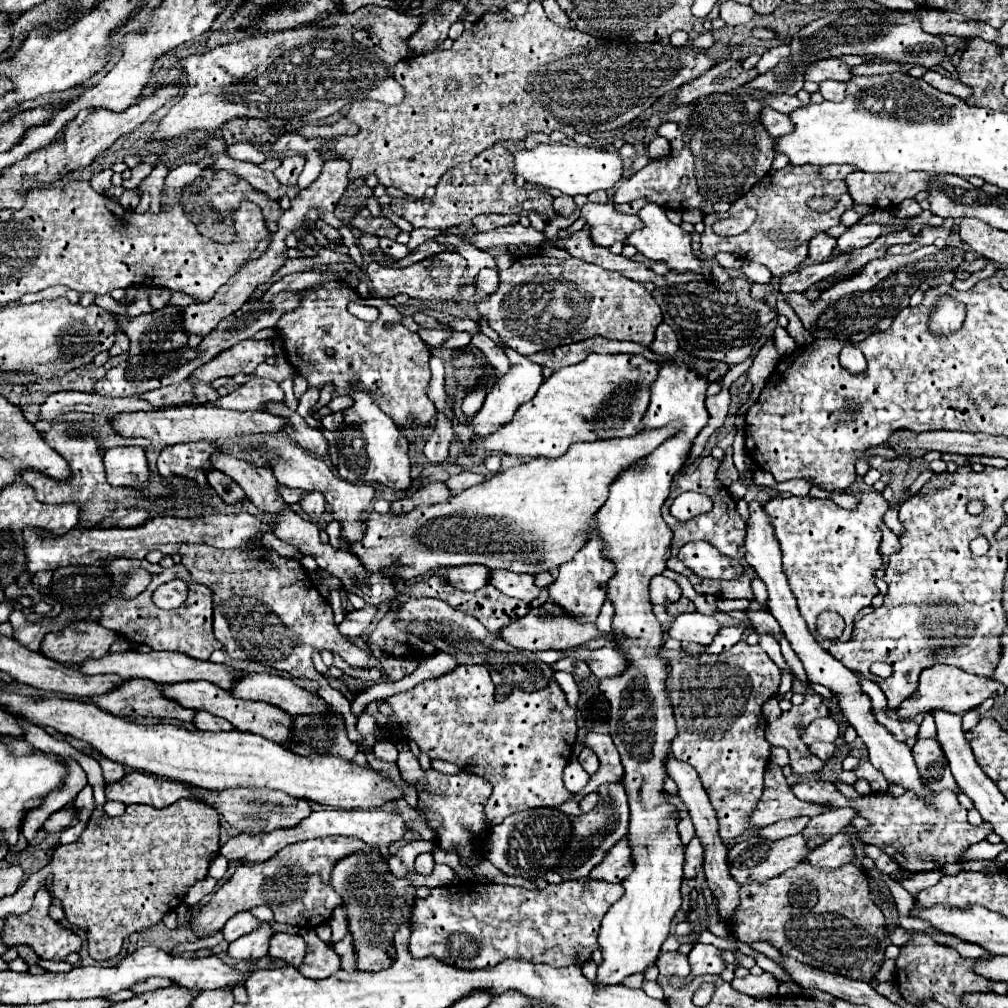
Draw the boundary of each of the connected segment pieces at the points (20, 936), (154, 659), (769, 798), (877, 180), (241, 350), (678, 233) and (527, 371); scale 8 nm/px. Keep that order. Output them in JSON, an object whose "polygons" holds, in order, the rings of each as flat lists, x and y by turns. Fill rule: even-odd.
{"polygons":[[[40,889,34,897,34,905,28,913,24,915,8,915,6,917,6,923,4,923,4,929,2,929,2,941,6,945,18,945,18,943,24,943,24,945,30,945,36,955,40,959,48,959,48,961,64,961,70,953,76,953,82,945,82,939,72,933,72,931,66,931,60,923,52,921,48,917,48,907,50,907,50,893,48,889]],[[120,651,120,653,106,653,100,659,88,659,84,663,80,663,80,671,84,675,104,675,104,673,114,673,120,675,122,679,132,679,132,677,140,677,140,679,150,679,156,683,178,683,178,681,196,681,196,679,204,679,210,683,216,683,222,689,228,689,228,683,232,683,232,679,228,679,228,671,232,667,228,665,216,665,212,661,196,661,188,655,180,655,180,653,168,653,168,651,150,651,150,653,140,653,140,651]],[[770,763,766,767,766,775,764,775,762,799,756,807,756,811,752,813,752,827,766,827,780,819,792,819,792,817,800,817,800,815,814,817,814,815,824,813,826,809,828,809,826,805,796,799,792,795,792,791,788,791,788,787,786,787,786,779,782,775,780,765]],[[854,171,846,177,850,197,856,203,864,203,874,209,894,209,904,199,914,199,920,191,926,191,930,187,930,181,932,175,928,173,868,175]],[[246,339,238,343,236,347,230,347,228,351,222,351,218,357,214,357,208,365,196,369,192,373,194,379,200,381,214,381,222,375,236,375,236,373,254,373,254,369,266,361,266,357,272,357,272,341,270,339]],[[646,203,640,211,638,217,642,219,644,227,640,231,634,231,628,235,626,243,634,245,638,249,638,253,642,253,644,257,652,259,652,261,664,261,672,271,676,273,684,273,684,271,694,271,694,273,704,273,710,277,710,269,706,265,700,263,700,259,696,259,692,255,692,247,690,247,690,233,686,233,682,227,674,225,668,217,666,211,662,207,658,207,656,203]],[[506,347,504,351,506,357,510,359,510,371,508,371,506,375,502,375,502,377,496,379,492,391,486,395,486,401,484,401,482,409,480,409,480,411,474,415,474,419,472,419,474,429,476,429,476,433,480,433,480,435,488,435,488,433,492,433,496,427,508,423,508,419,512,419,514,411,516,411,522,403,530,401,530,399,536,395,536,391,538,391,538,387,542,385,542,381,544,381,544,377,542,377,542,367,540,367,538,363,528,361,526,355,520,355,520,353,516,353,514,349,510,349,509,347]]]}

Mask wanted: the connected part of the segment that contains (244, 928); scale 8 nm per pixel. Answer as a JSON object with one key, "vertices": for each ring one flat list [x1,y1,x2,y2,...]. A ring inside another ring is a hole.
{"vertices":[[236,913,232,919,226,921,222,933,224,933,224,939,230,943,234,939,238,939,240,935,246,935,248,931,252,931,254,927,258,927,258,919,252,915,252,913]]}

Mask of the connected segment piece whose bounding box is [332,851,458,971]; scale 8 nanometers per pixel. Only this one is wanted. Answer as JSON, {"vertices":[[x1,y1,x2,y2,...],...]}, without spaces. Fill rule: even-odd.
{"vertices":[[378,851,372,853,356,853,348,855,348,859,342,859,342,863,336,863,332,869,332,885,336,891,340,891,344,907,348,911,348,921,350,921,350,933,354,935,354,947,356,947,356,967,360,971,382,971,392,965,392,959,384,953,384,943,392,941,396,923,400,921,398,907,406,901,406,895,412,895,410,905,414,905,414,889,418,885,426,887,442,887,442,885,452,885,456,883,458,877,448,865,436,865,430,875,414,875,414,881,408,877,396,879,388,863,380,857],[412,887,412,891,408,891]]}

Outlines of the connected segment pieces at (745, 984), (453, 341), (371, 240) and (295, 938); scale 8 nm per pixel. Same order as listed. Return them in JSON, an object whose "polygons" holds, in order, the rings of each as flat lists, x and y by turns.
{"polygons":[[[760,973,760,975,746,975,744,979,734,979,732,987,740,993,752,995,752,997,774,997,778,995,778,981,772,973]],[[454,331,452,337,442,345,442,347,450,347,450,349,460,349,464,345,470,343,470,335,468,333,460,333,460,331]],[[362,234,358,238,358,241,362,248,369,254,374,253,374,251,379,247,379,238,374,235]],[[276,933,270,941,270,957,284,959,288,965,300,967,300,963,306,957,306,941,300,935,290,933]]]}

